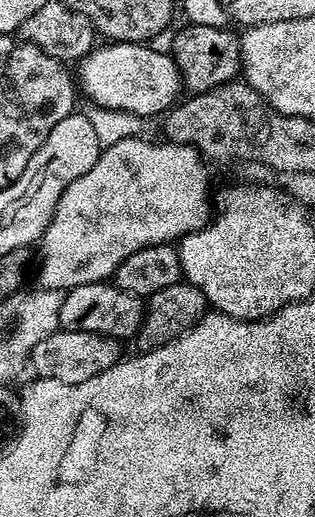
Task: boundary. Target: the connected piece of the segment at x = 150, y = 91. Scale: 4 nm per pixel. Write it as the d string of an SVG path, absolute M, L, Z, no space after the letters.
M104 42L99 46L93 47L92 51L88 53L82 60L79 61L78 67L80 67L80 84L78 80L78 88L81 93L83 91L93 101L91 102L97 108L107 108L109 112L135 112L137 116L141 118L147 118L147 116L159 117L161 114L168 111L177 103L178 97L176 95L182 92L182 81L180 79L180 72L176 68L176 61L172 59L171 55L167 51L155 52L154 49L148 48L147 43L143 44L122 44L119 42Z

